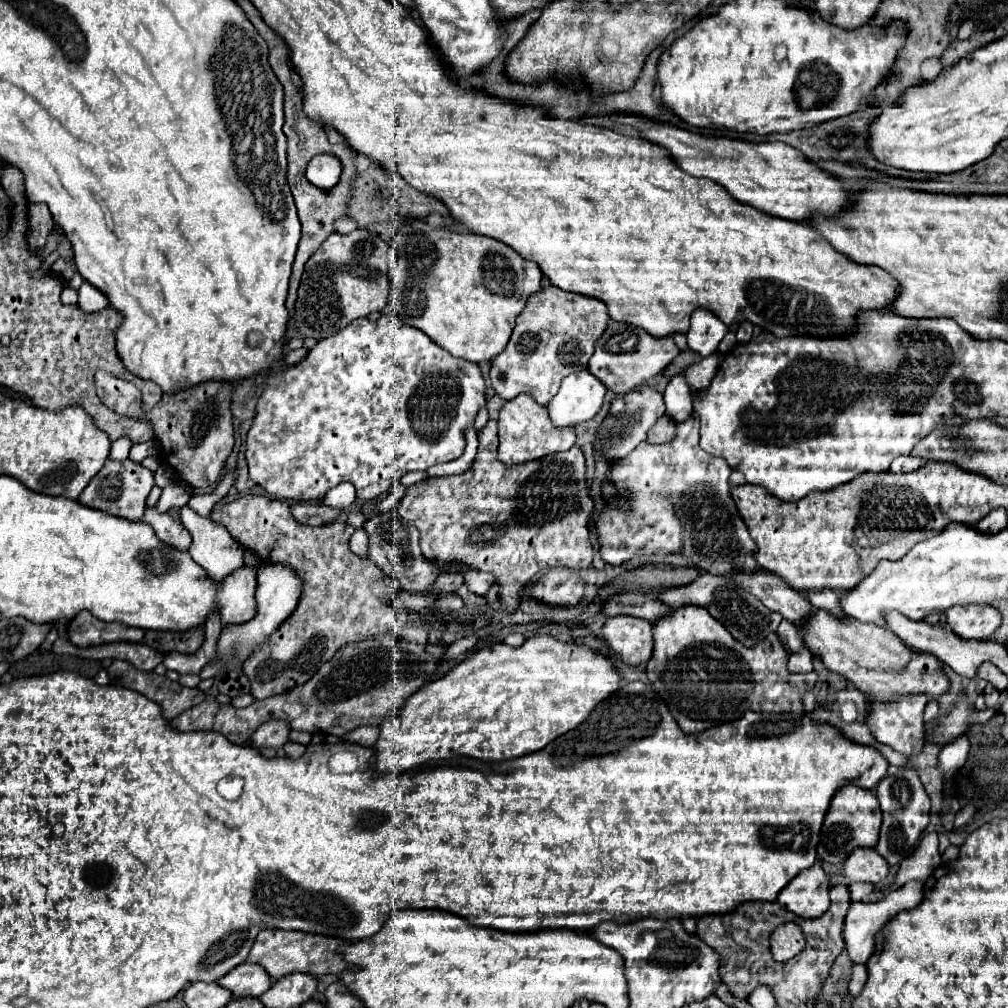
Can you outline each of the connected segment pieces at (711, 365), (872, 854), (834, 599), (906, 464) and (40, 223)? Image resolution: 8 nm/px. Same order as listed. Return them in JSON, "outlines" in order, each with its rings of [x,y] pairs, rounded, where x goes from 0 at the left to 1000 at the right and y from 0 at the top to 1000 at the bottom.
{"outlines":[[[[707,349],[705,353],[697,355],[695,359],[684,363],[680,373],[686,373],[686,375],[682,375],[682,379],[686,383],[686,389],[701,385],[705,375],[707,375],[707,371],[709,371],[709,367],[711,367],[711,363],[713,363],[713,349]]],[[[868,841],[844,843],[836,855],[836,869],[844,875],[874,875],[882,865],[882,857],[868,845]]],[[[816,585],[816,587],[811,587],[811,589],[803,589],[803,597],[809,601],[809,603],[816,603],[828,611],[836,611],[836,605],[832,601],[832,589],[828,585]]],[[[892,452],[886,456],[884,460],[884,468],[904,468],[911,465],[913,462],[918,460],[918,456],[913,453],[902,452]]],[[[29,202],[29,224],[31,224],[31,230],[27,234],[29,244],[35,248],[43,246],[47,232],[53,228],[53,216],[45,202]]]]}

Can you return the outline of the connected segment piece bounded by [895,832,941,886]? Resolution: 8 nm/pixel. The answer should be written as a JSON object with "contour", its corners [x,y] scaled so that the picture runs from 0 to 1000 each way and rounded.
{"contour":[[[922,825],[914,831],[910,843],[894,855],[888,871],[890,879],[896,879],[904,873],[920,873],[926,867],[926,863],[934,857],[931,837],[930,825]]]}

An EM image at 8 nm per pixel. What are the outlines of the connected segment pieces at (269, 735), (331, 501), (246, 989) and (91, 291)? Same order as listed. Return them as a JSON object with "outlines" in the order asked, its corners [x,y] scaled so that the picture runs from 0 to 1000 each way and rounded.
{"outlines":[[[[269,714],[257,720],[257,724],[253,724],[253,728],[249,730],[249,740],[251,742],[259,742],[259,740],[279,742],[287,734],[287,726],[289,722],[281,714]]],[[[338,478],[330,486],[326,486],[324,492],[320,494],[320,498],[324,502],[332,502],[332,504],[346,504],[352,496],[354,496],[352,494],[352,482],[348,482],[346,478]]],[[[241,954],[229,964],[225,964],[219,972],[215,972],[221,980],[231,984],[231,990],[239,988],[259,988],[269,980],[269,972],[259,958],[249,954]]],[[[82,280],[78,286],[78,300],[76,302],[82,304],[82,308],[86,308],[86,310],[96,310],[96,308],[106,306],[108,298],[100,288],[90,284],[88,280]]]]}

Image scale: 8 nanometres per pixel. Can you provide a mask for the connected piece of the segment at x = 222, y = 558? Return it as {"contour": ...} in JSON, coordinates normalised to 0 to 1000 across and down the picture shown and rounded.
{"contour":[[[182,502],[178,510],[182,522],[191,532],[188,550],[205,565],[205,569],[213,577],[219,577],[231,565],[243,562],[241,544],[229,536],[229,530],[225,526],[219,526],[217,520],[193,510],[188,502]]]}

